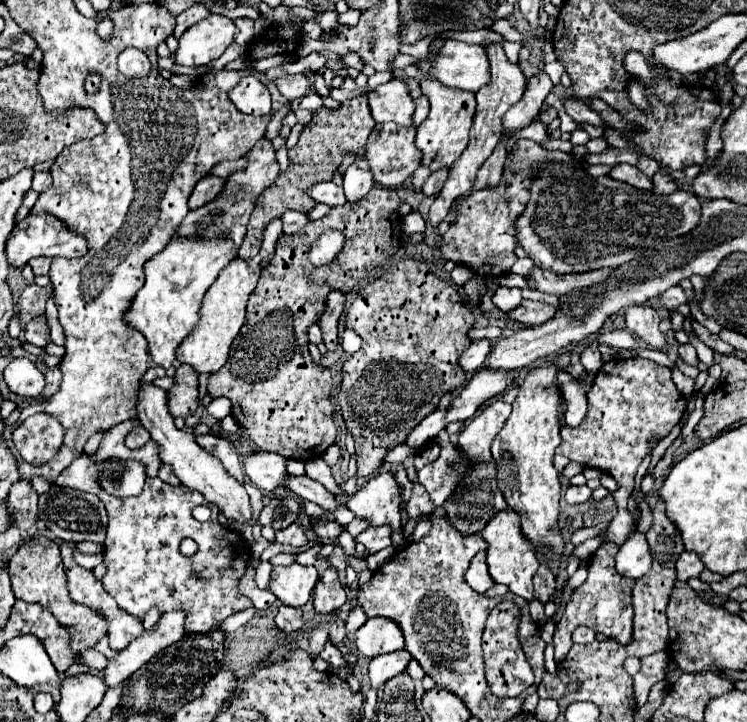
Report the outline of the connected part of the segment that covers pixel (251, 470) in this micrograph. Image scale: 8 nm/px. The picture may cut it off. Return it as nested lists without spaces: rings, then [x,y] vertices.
[[[256,450],[244,456],[244,470],[254,486],[274,492],[286,478],[286,458],[274,452]]]

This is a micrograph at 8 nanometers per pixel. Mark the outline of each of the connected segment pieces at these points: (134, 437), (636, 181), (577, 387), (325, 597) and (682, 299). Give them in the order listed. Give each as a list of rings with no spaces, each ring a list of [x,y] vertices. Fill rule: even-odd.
[[[138,426],[138,428],[134,428],[130,434],[126,434],[124,444],[126,444],[128,448],[142,448],[148,440],[150,440],[150,434],[148,434],[142,426]]]
[[[618,164],[618,166],[614,166],[612,172],[610,172],[610,176],[614,180],[626,182],[626,184],[630,184],[634,188],[640,188],[640,190],[652,190],[652,186],[654,186],[652,180],[646,174],[642,174],[638,168],[634,168],[630,164]]]
[[[586,370],[584,376],[580,376],[574,382],[564,382],[560,384],[560,392],[564,394],[562,400],[566,402],[566,412],[564,412],[564,420],[568,426],[578,426],[584,416],[586,416],[586,392],[592,386],[592,378],[596,374]]]
[[[326,568],[314,588],[314,610],[318,614],[330,614],[346,602],[346,592],[338,580],[334,568]]]
[[[674,286],[674,288],[666,290],[664,294],[660,294],[660,304],[664,308],[668,308],[668,310],[674,310],[680,304],[686,304],[686,294],[684,294],[684,290],[680,286]]]

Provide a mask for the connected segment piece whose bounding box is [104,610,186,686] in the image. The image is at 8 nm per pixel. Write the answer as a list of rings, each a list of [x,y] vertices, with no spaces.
[[[182,610],[162,614],[158,624],[152,630],[144,630],[144,634],[134,638],[134,642],[130,642],[130,646],[120,650],[116,654],[116,658],[108,660],[108,666],[104,670],[106,684],[118,686],[132,672],[136,672],[142,664],[146,664],[150,658],[154,658],[158,652],[172,646],[172,642],[178,642],[186,634],[184,618],[186,618],[186,614],[182,614]]]

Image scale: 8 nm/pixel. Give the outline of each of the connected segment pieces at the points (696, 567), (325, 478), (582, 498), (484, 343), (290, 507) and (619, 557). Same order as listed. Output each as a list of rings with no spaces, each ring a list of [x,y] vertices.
[[[682,552],[676,560],[676,580],[688,582],[690,578],[698,578],[704,570],[704,564],[694,552]]]
[[[315,458],[306,461],[305,471],[309,478],[320,482],[335,496],[344,494],[347,495],[346,492],[343,492],[336,482],[334,482],[330,467],[323,461],[322,458]]]
[[[584,484],[584,486],[568,486],[564,498],[568,504],[582,504],[582,502],[588,502],[592,496],[592,490]]]
[[[482,338],[482,340],[474,340],[468,350],[460,356],[460,366],[464,368],[466,374],[472,374],[476,370],[480,370],[486,364],[486,356],[490,352],[490,340]]]
[[[296,496],[286,498],[272,498],[268,506],[262,508],[260,524],[272,526],[274,530],[282,530],[290,524],[294,524],[302,514],[302,502]]]
[[[634,532],[618,550],[616,554],[616,570],[626,578],[642,578],[650,571],[652,554],[648,550],[648,542],[644,534]]]

